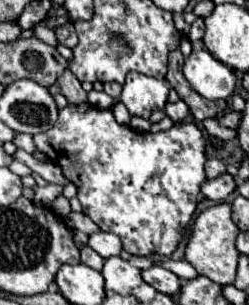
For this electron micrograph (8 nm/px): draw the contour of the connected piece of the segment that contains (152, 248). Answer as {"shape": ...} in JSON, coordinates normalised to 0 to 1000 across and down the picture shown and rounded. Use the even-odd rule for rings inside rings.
{"shape":[[[269,344],[237,357],[237,390],[213,416],[173,436],[133,443],[141,482],[213,534],[253,554],[253,574],[309,613],[309,652],[333,672],[333,698],[357,705],[414,757],[462,764],[494,816],[526,836],[606,836],[639,830],[679,843],[719,784],[735,777],[735,751],[759,738],[767,705],[783,698],[799,659],[807,600],[823,580],[823,462],[791,410],[719,403],[679,430],[639,436],[566,436],[518,423],[510,410],[478,410],[446,370],[446,357],[382,357],[309,364],[301,344]]]}

